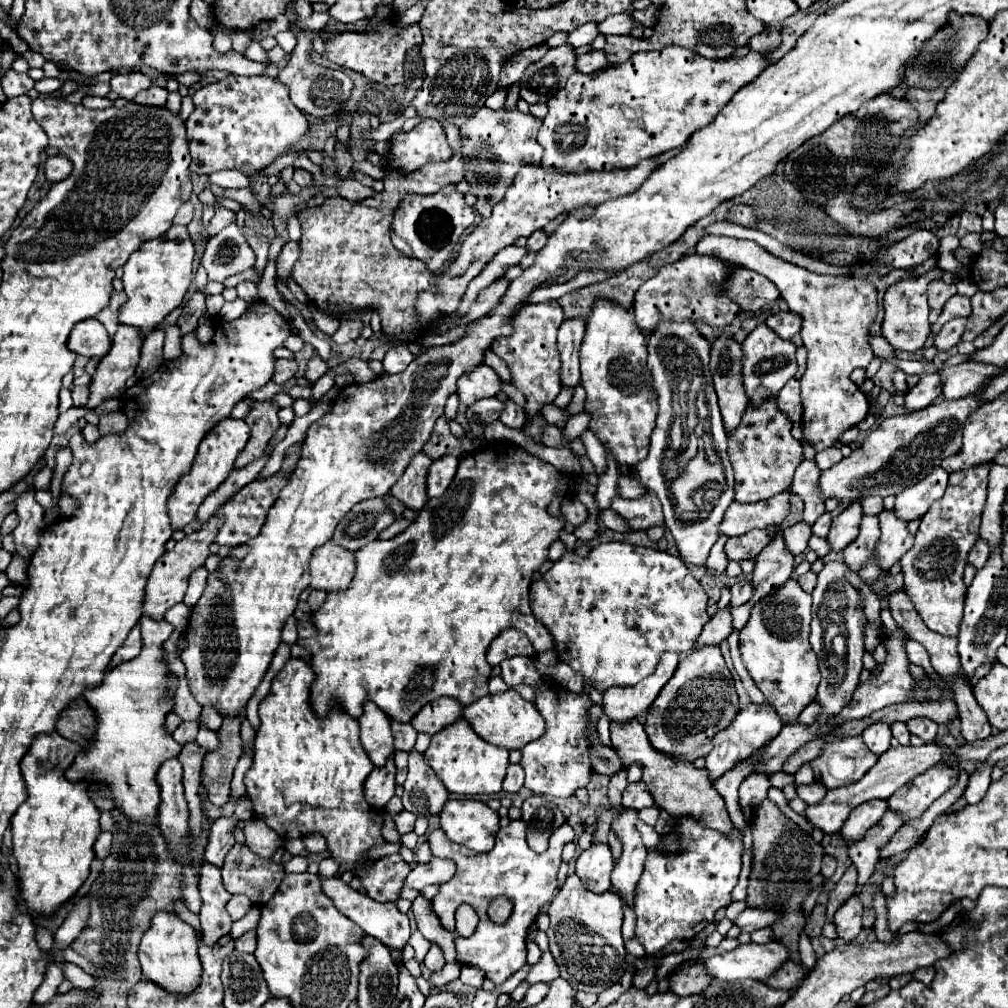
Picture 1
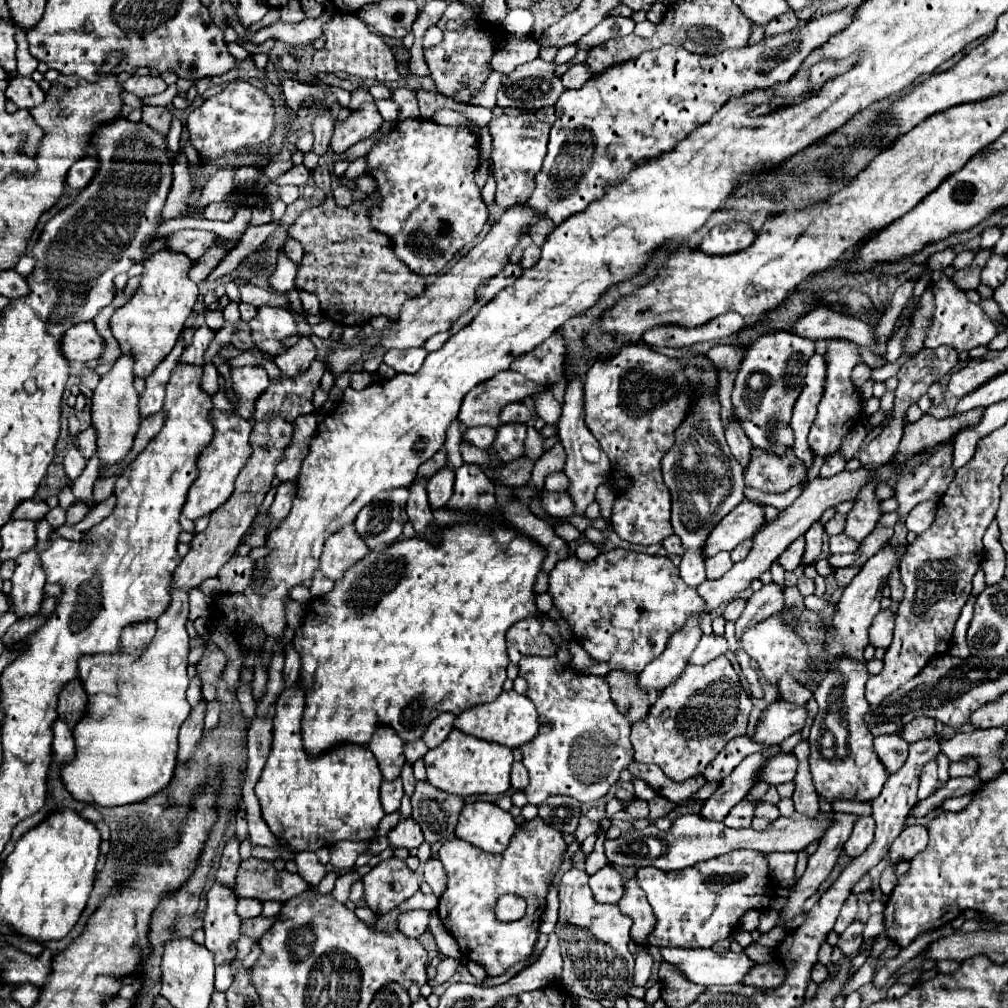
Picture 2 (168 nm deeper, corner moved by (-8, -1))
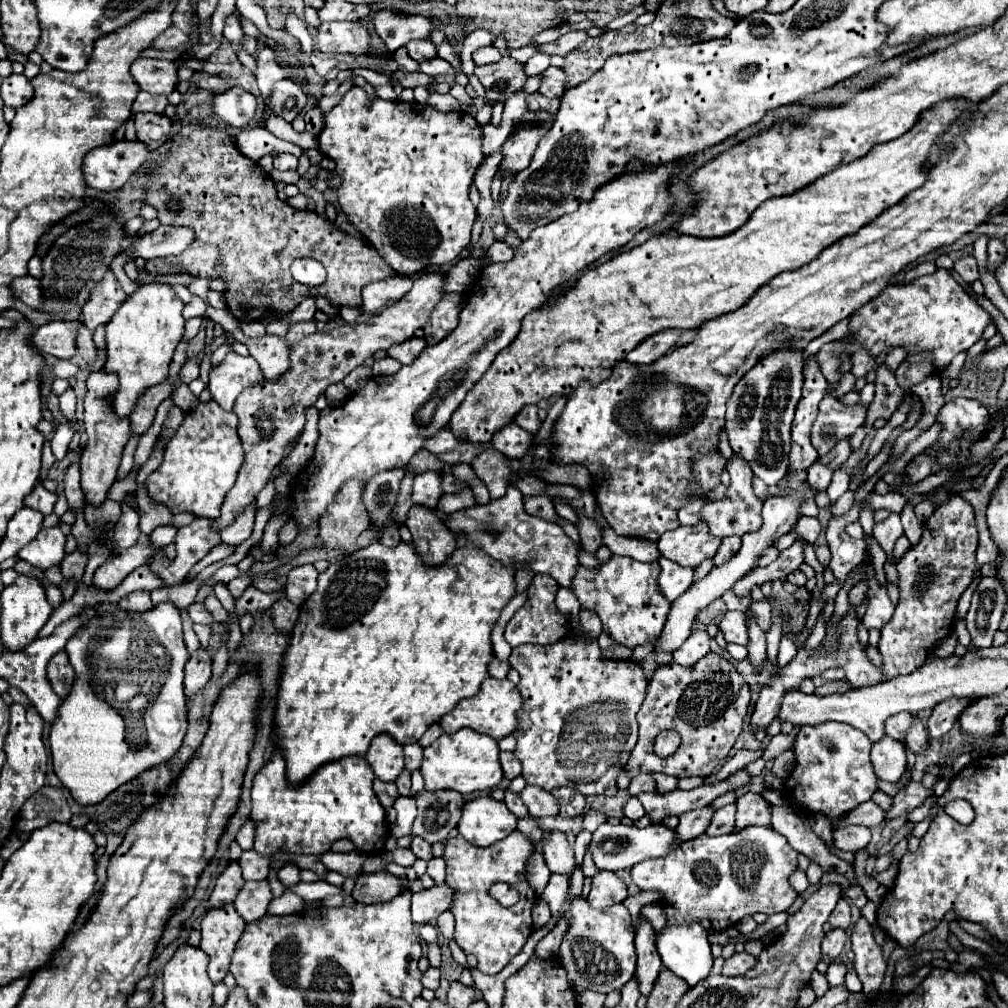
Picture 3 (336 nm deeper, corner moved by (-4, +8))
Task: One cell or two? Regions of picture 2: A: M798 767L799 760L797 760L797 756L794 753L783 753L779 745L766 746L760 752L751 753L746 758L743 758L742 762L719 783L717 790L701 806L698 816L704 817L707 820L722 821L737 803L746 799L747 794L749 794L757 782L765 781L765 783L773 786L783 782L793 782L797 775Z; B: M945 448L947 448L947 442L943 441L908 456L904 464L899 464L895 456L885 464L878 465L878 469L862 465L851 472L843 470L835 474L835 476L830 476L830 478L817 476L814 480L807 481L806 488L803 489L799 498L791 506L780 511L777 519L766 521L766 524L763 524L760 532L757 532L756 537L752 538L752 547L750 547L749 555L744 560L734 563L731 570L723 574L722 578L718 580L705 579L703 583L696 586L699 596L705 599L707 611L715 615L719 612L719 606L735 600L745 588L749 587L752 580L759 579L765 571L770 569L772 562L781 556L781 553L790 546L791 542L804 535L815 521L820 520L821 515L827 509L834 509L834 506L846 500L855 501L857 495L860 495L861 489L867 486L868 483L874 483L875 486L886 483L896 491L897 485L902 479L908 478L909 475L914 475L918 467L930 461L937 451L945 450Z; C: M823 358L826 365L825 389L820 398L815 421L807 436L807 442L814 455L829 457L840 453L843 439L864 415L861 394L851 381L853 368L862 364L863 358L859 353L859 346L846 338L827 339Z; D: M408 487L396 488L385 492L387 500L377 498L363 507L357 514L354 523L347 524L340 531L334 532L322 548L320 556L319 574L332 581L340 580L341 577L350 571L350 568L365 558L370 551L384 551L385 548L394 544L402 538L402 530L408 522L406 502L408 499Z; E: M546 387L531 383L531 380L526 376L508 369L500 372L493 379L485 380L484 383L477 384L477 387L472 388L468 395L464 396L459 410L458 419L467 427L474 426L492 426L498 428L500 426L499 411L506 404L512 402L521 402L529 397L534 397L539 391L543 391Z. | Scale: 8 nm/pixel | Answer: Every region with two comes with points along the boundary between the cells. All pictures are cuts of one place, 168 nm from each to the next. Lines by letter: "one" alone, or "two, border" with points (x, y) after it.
A: two, border (782, 753), (775, 755), (763, 767), (759, 773), (760, 780)
B: one
C: one
D: two, border (354, 523), (353, 529), (370, 550)
E: one

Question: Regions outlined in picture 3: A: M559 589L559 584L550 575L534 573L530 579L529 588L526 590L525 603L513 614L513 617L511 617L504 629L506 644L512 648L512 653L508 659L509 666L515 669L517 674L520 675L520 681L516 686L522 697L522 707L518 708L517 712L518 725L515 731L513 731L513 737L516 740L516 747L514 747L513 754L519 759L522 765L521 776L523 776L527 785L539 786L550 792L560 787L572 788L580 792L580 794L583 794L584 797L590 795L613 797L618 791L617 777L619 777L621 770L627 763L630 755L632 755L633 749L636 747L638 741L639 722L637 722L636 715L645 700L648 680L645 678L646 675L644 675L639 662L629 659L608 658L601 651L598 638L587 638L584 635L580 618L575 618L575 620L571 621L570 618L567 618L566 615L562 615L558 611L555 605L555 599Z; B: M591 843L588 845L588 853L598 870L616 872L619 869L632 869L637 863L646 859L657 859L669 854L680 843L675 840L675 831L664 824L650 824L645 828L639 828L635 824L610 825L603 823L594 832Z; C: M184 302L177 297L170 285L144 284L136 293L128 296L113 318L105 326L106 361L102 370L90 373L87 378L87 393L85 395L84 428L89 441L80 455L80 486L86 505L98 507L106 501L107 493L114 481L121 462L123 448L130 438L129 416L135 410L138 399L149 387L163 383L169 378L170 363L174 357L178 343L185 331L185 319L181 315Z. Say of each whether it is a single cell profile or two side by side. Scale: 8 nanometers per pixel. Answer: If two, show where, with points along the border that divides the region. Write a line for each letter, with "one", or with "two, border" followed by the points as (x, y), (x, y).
A: two, border (571, 621), (568, 633), (556, 642), (549, 644), (523, 643), (512, 648)
B: one
C: two, border (101, 370), (116, 376), (117, 385), (109, 395), (108, 403), (115, 414), (127, 418)

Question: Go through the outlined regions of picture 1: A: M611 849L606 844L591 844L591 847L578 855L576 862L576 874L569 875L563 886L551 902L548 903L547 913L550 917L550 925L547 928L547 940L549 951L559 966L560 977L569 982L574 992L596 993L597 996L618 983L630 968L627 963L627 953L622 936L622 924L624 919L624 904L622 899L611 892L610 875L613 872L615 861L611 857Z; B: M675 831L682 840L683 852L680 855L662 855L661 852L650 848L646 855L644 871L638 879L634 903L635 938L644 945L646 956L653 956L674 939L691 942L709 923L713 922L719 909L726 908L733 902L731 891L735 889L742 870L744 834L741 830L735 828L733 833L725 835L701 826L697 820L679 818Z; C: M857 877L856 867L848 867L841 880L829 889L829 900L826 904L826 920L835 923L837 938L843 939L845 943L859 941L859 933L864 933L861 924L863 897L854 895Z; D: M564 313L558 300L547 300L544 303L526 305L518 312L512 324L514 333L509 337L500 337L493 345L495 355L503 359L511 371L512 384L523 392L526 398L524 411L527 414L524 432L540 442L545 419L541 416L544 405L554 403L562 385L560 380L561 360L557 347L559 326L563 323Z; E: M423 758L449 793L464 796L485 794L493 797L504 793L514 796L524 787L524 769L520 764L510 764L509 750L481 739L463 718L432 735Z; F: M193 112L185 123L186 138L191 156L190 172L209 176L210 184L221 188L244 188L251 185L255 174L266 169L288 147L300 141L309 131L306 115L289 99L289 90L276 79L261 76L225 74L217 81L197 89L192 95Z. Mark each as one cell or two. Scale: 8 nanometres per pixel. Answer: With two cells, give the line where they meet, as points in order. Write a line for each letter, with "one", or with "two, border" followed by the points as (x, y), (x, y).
A: two, border (576, 874), (588, 890), (598, 893), (610, 890)
B: one
C: two, border (854, 895), (833, 914), (832, 922)
D: one
E: two, border (509, 763), (501, 783), (502, 792)
F: two, border (209, 176), (213, 172), (222, 169), (235, 169), (251, 178)

